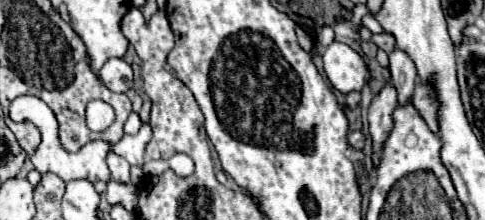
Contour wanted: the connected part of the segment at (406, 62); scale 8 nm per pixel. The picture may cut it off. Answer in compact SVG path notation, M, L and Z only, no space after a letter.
M393 47L393 51L389 53L389 71L391 71L391 81L399 93L399 101L401 103L409 101L417 83L417 71L415 63L403 49Z

